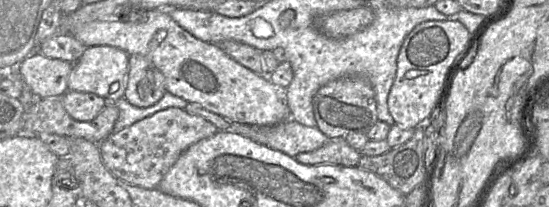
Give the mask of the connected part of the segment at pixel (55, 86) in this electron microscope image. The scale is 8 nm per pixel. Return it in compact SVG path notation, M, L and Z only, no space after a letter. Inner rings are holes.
M38 50L17 65L17 73L37 99L62 97L73 63L50 58Z

